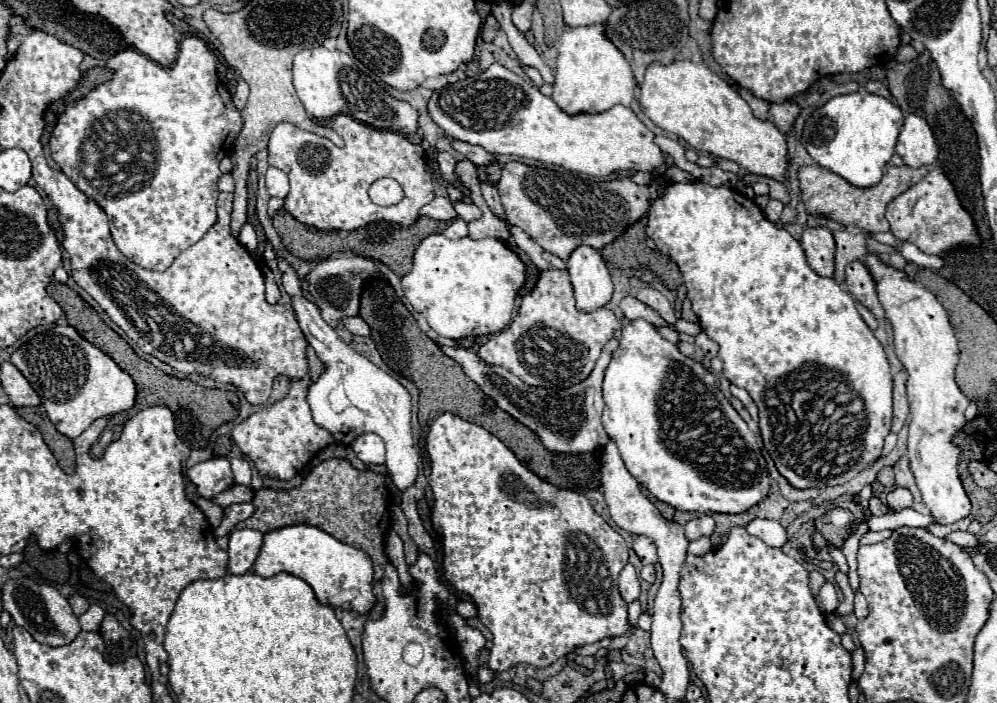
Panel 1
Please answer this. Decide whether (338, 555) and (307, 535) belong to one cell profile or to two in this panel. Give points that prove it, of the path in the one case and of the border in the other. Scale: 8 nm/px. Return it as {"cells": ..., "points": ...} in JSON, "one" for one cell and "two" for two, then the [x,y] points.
{"cells":"one","points":[[324,541]]}

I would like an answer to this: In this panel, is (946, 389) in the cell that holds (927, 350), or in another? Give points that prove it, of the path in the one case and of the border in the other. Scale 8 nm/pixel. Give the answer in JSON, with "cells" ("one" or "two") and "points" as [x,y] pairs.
{"cells":"one","points":[[937,370]]}

